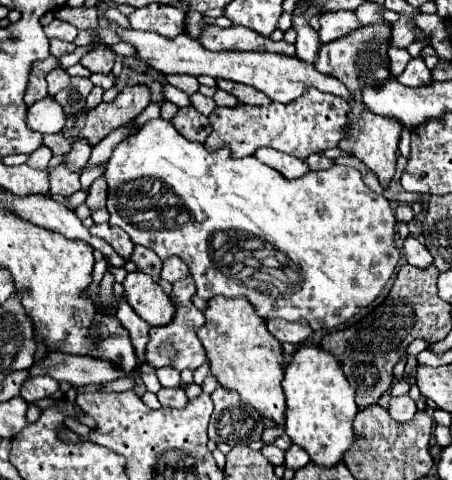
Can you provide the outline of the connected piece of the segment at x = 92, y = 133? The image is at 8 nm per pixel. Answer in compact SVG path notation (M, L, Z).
M144 85L126 87L126 89L122 89L122 91L118 93L118 97L116 97L114 101L110 101L110 103L100 103L100 105L96 105L96 107L90 109L90 111L78 113L76 119L74 119L74 127L68 129L68 131L64 131L62 135L64 135L70 143L74 143L76 139L86 139L90 147L96 147L110 131L118 129L120 125L130 123L138 113L142 113L148 103L150 103L150 89L148 89L148 87L144 87Z

